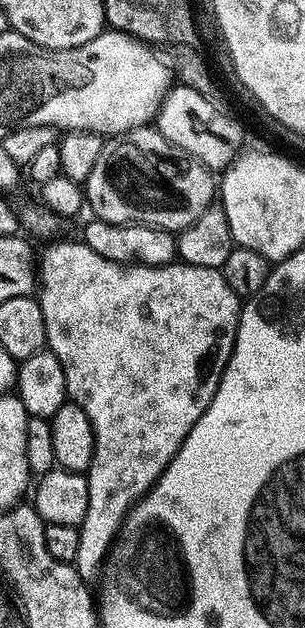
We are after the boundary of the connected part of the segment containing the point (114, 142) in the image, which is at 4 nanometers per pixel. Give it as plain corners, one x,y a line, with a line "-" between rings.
147,125
144,127
134,127
131,131
124,131
122,134
115,135
106,142
103,142
100,157
96,157
96,166
92,168
92,173
88,173
88,177
84,182
84,190
89,210
94,210
93,214
99,219
109,223
143,223
149,227
160,227
164,231
177,233
185,227
191,227
206,212
207,208
215,202
216,175
215,172
211,171
209,167
204,166
196,157
192,157
184,149
172,145
172,141
168,141
168,137
164,137
158,132
157,126

